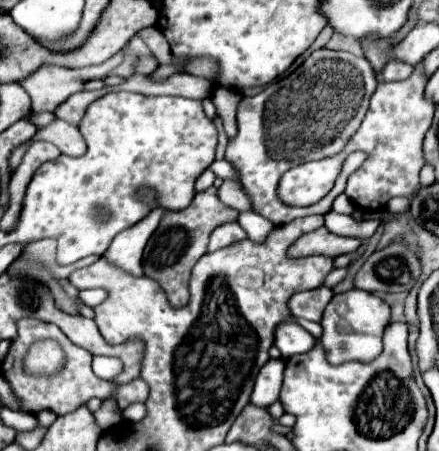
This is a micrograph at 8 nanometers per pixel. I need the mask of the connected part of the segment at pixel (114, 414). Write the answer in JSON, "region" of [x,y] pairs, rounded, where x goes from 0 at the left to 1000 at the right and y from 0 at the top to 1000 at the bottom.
{"region":[[[251,880],[251,885],[237,885],[232,889],[232,902],[214,916],[219,925],[219,938],[232,947],[232,951],[251,951],[260,942],[269,942],[278,933],[278,916],[269,907],[269,894],[264,894],[264,880]]]}

